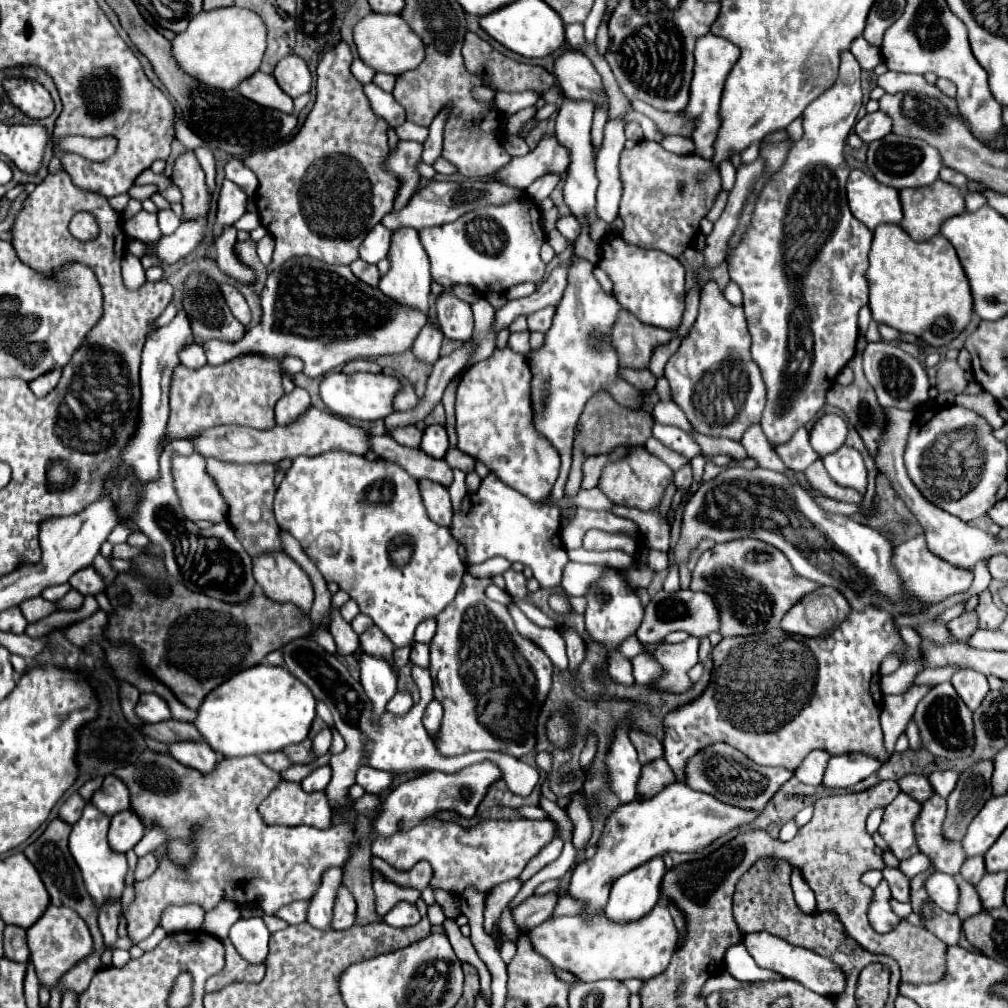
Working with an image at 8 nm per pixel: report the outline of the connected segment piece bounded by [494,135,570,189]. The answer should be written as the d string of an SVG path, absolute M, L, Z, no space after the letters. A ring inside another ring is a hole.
M544 135L536 149L522 159L512 159L506 169L500 169L494 179L526 189L532 181L546 173L564 173L570 165L570 151L558 141L556 135Z

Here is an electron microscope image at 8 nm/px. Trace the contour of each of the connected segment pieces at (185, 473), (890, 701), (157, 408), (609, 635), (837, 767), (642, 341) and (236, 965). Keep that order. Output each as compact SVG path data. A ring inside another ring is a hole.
M198 453L190 457L176 455L172 459L174 487L182 501L182 509L186 517L192 521L214 521L220 523L226 519L228 507L226 501L214 483L214 479L206 473L206 461Z
M912 687L910 691L902 695L886 695L884 705L882 705L882 731L884 731L884 745L886 751L892 755L894 753L894 743L900 733L904 733L906 725L910 723L914 709L918 701L928 693L930 687Z
M180 309L178 313L176 313L176 317L168 323L168 325L164 325L164 327L160 327L160 329L156 329L156 331L152 331L152 333L148 333L148 337L146 337L146 343L144 343L144 351L142 351L142 367L140 367L140 385L142 385L142 405L140 405L140 409L142 409L142 425L138 425L138 433L134 435L134 439L130 439L130 445L122 451L122 463L126 463L126 465L130 465L132 469L134 469L134 475L138 477L138 481L140 483L146 483L146 481L156 481L158 477L160 477L160 465L158 465L158 461L160 461L160 453L162 453L162 445L164 445L164 439L166 439L166 429L168 429L168 389L170 389L170 377L172 377L172 369L174 369L174 365L178 363L178 349L184 345L184 343L192 343L194 341L194 333L192 333L192 327L190 327L190 319L186 317L186 309Z
M606 567L604 575L588 589L588 593L584 595L586 599L586 611L584 611L584 617L586 617L586 629L590 633L590 637L594 641L600 641L604 645L608 645L608 657L610 657L610 663L608 663L608 673L612 677L612 681L620 683L620 685L634 685L634 677L632 677L632 665L628 659L624 659L622 655L616 653L618 645L636 633L640 621L642 621L642 613L644 613L644 607L636 595L636 591L628 585L628 581L622 577L622 573L618 569L612 569L612 567Z
M866 753L834 755L824 773L824 785L846 789L880 769L880 761Z
M622 311L622 317L618 317L612 329L612 343L618 351L620 365L642 369L648 367L652 349L658 343L670 341L672 335L674 331L642 325L630 311ZM634 349L638 349L638 357L634 357Z
M224 939L224 947L226 947L226 965L220 973L212 975L206 981L206 993L218 991L234 981L250 981L250 983L258 983L264 977L264 963L248 963L244 957L240 957L240 953L234 949L230 939Z

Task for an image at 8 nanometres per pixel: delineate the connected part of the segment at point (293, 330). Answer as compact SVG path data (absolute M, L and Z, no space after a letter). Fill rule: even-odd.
M294 257L286 261L282 269L270 273L260 293L260 303L264 309L262 323L250 329L240 341L224 343L210 339L202 343L208 363L220 365L254 349L276 359L300 357L306 363L304 374L322 377L340 363L348 363L352 359L374 359L408 351L428 321L428 315L420 309L402 305L396 299L390 301L390 297L380 289L356 279L350 267L326 265L312 257ZM312 337L320 339L314 341Z

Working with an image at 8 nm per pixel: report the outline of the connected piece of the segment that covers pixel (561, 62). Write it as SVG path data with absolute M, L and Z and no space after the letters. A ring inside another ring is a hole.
M566 47L564 53L554 61L554 73L558 83L562 85L564 95L574 99L590 99L594 103L606 103L604 85L590 59L582 53Z

